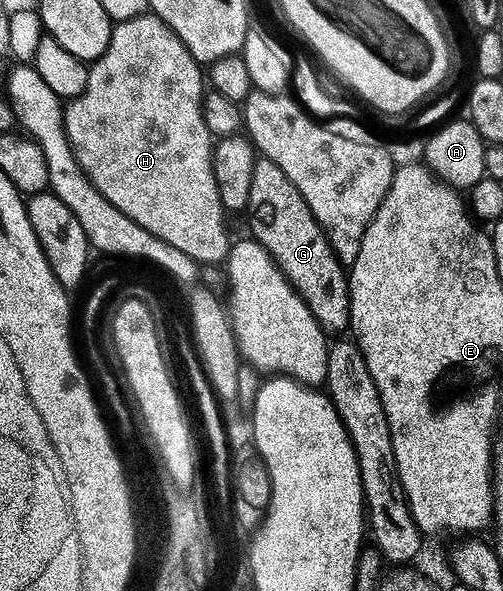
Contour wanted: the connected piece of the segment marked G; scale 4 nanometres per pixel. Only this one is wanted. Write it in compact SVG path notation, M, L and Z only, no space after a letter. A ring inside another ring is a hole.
M258 159L251 174L251 198L247 209L252 239L257 240L271 254L289 284L307 302L311 314L329 334L341 334L350 327L349 277L346 265L339 262L335 250L327 242L323 230L311 214L303 194L275 166L275 162Z

